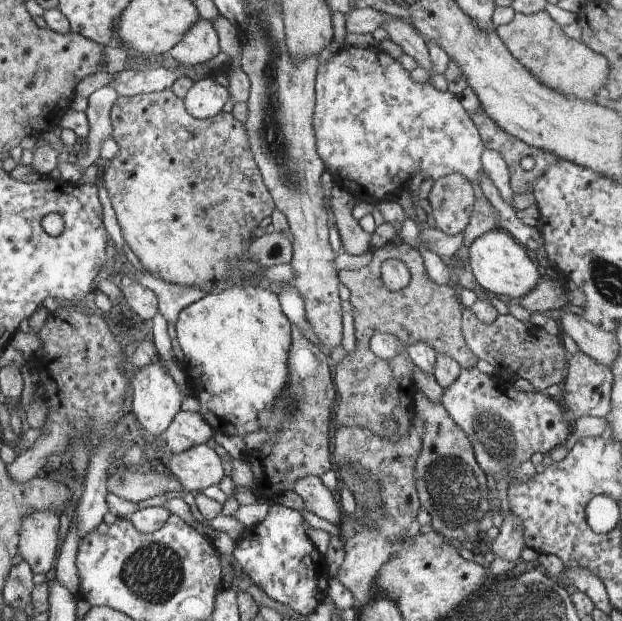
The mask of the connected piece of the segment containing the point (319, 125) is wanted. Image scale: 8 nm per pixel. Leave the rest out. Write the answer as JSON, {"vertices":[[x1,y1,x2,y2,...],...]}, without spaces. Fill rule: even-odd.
{"vertices":[[344,45,329,60,322,62,321,68,318,69,317,112,314,113,313,129,317,137,317,151,318,154,321,154,321,158,325,160,330,183,346,185,346,188,349,187,353,190,355,198,366,199,374,205,389,197,394,198,402,187,409,184,416,172,420,172,420,176,424,179,433,178,434,180,452,173,460,173,474,182,480,180,481,173,483,172,481,156,486,150,485,143,481,138,480,128,477,126,477,123,470,120,470,116,464,110,464,106,460,104,460,100,448,89,445,91,438,90,429,81,416,83,410,78,410,72,398,60,388,56,388,53,380,47,359,48,353,45]]}

